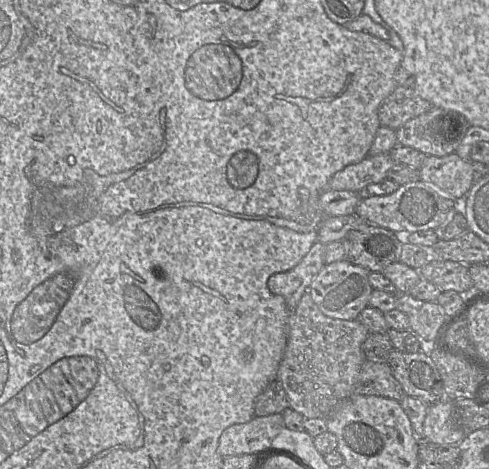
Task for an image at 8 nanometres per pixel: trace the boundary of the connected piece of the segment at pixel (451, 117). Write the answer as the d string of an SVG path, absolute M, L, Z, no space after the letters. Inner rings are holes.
M432 107L427 112L407 121L396 130L397 143L415 148L427 156L445 156L455 152L470 124L460 113Z

